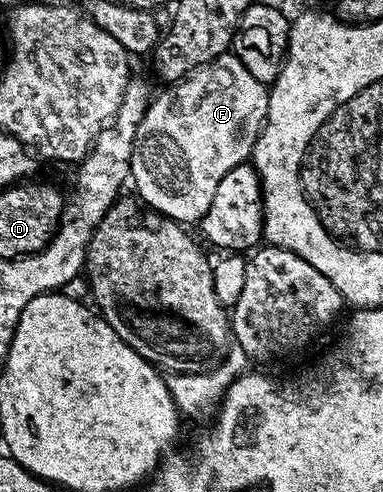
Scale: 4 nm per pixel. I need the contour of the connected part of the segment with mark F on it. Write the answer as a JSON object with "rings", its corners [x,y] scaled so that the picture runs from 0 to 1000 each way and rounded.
{"rings":[[[585,110],[569,114],[564,122],[546,130],[530,132],[514,144],[486,154],[480,163],[460,163],[439,169],[426,189],[407,193],[402,201],[386,209],[384,228],[368,240],[368,248],[358,256],[358,272],[347,280],[347,321],[342,323],[342,366],[352,382],[363,388],[360,404],[376,417],[386,415],[397,423],[397,433],[413,435],[418,441],[454,447],[480,459],[499,459],[499,453],[527,449],[535,427],[546,427],[546,411],[556,411],[556,394],[567,394],[567,370],[577,370],[577,362],[587,362],[587,354],[598,354],[598,346],[608,346],[608,337],[648,331],[658,323],[666,307],[666,291],[676,278],[676,266],[687,262],[697,250],[697,189],[700,173],[671,167],[671,159],[661,159],[661,150],[650,150],[650,142],[640,142],[640,134],[608,110]]]}

